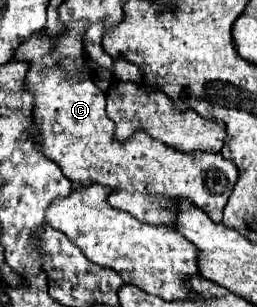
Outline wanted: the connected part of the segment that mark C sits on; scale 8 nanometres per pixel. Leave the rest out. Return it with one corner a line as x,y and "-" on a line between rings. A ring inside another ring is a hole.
86,21
68,23
68,33
58,39
48,39
38,31
18,47
16,59
30,63
26,85
34,93
34,133
42,153
56,161
76,185
110,185
114,189
110,205
128,211
138,221
174,227
176,205
188,199
220,223
224,205
238,181
236,165
220,153
180,153
144,131
136,131
126,143
114,141
114,123
106,115
104,93
94,85
82,55
82,35
88,25

